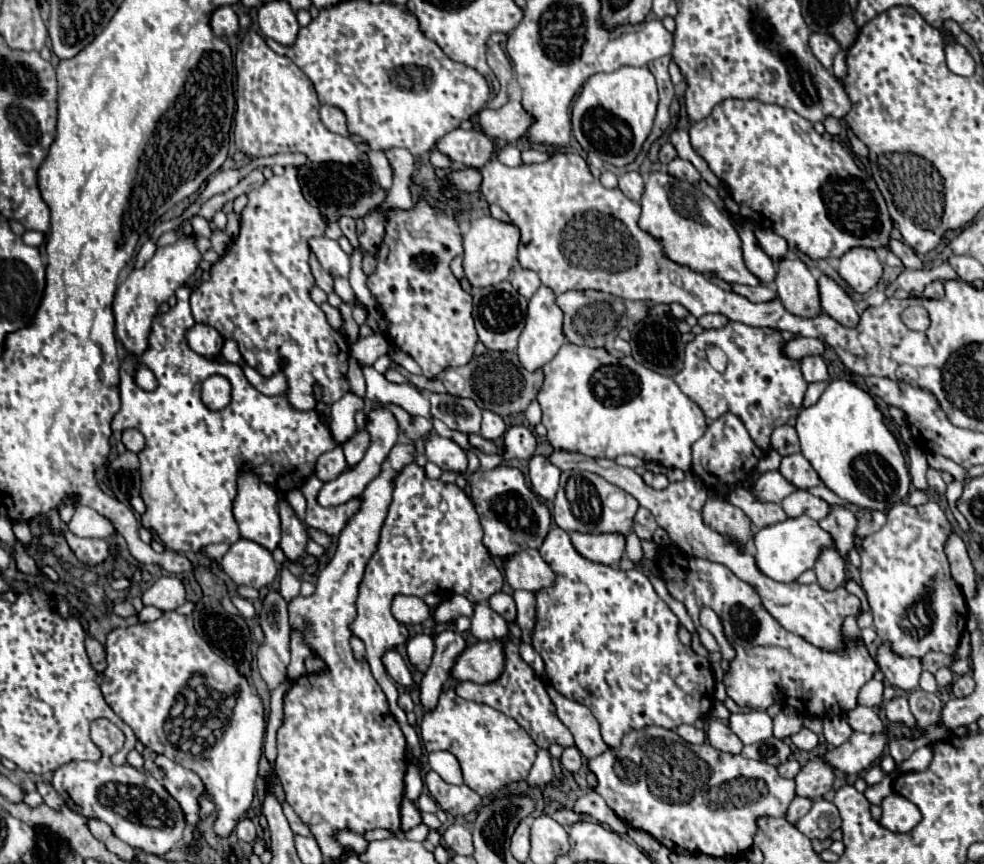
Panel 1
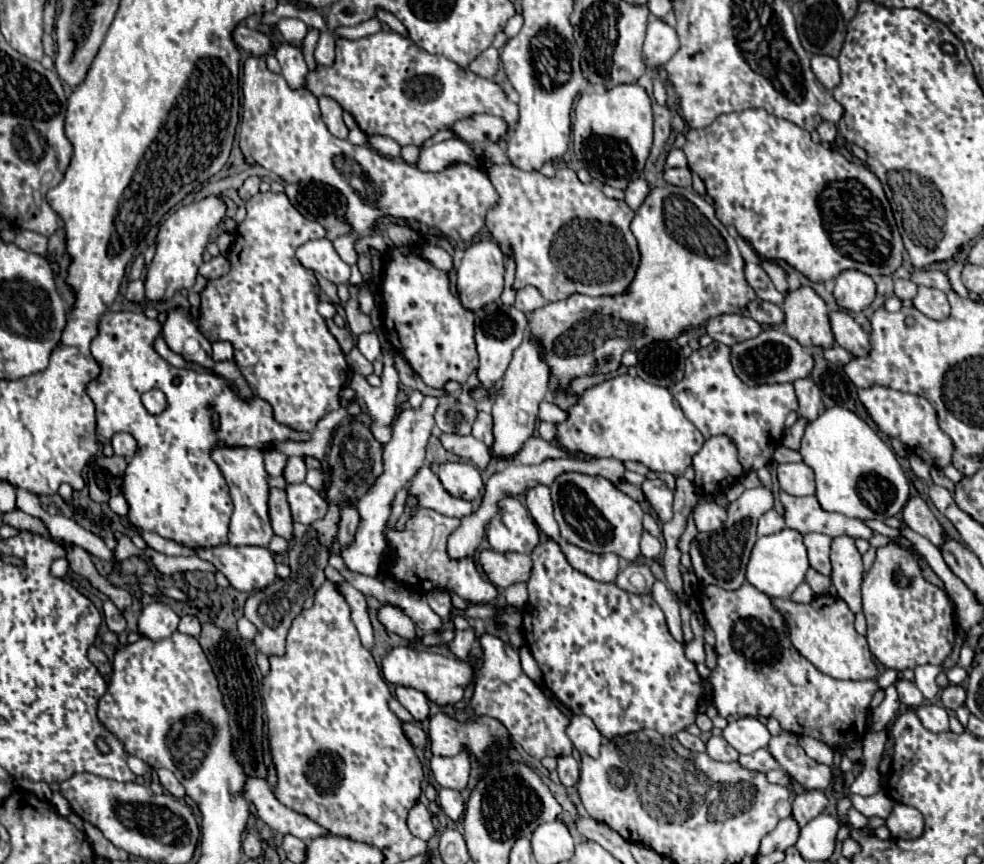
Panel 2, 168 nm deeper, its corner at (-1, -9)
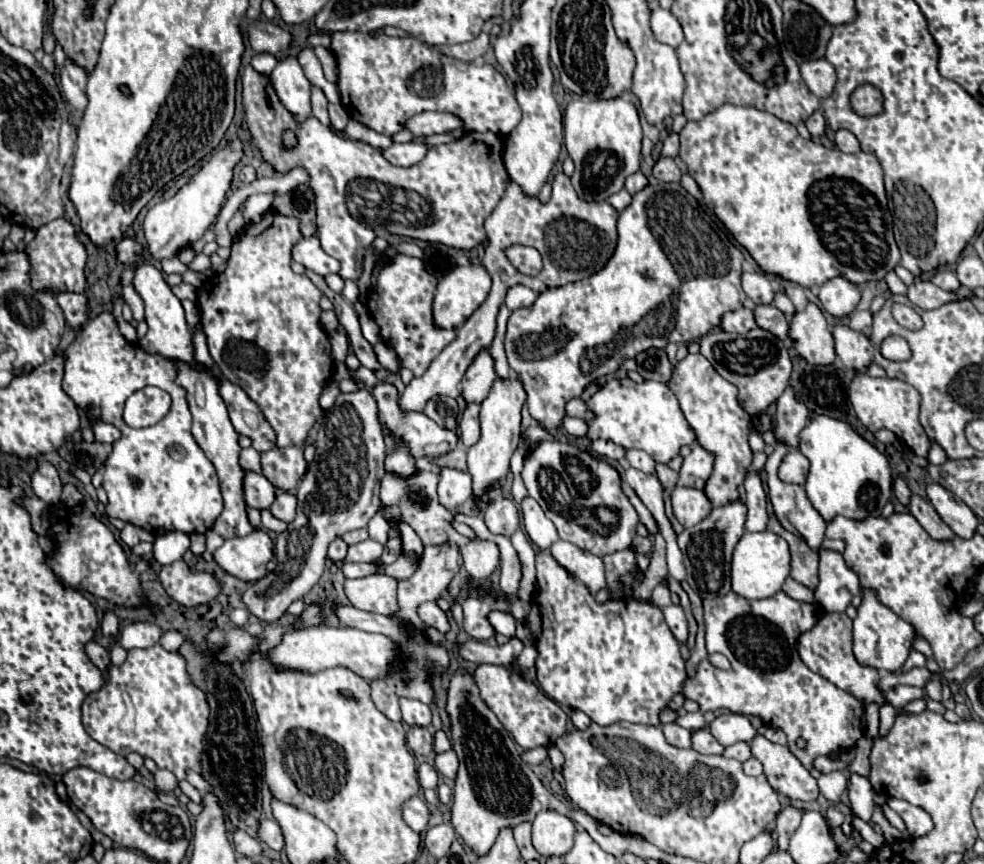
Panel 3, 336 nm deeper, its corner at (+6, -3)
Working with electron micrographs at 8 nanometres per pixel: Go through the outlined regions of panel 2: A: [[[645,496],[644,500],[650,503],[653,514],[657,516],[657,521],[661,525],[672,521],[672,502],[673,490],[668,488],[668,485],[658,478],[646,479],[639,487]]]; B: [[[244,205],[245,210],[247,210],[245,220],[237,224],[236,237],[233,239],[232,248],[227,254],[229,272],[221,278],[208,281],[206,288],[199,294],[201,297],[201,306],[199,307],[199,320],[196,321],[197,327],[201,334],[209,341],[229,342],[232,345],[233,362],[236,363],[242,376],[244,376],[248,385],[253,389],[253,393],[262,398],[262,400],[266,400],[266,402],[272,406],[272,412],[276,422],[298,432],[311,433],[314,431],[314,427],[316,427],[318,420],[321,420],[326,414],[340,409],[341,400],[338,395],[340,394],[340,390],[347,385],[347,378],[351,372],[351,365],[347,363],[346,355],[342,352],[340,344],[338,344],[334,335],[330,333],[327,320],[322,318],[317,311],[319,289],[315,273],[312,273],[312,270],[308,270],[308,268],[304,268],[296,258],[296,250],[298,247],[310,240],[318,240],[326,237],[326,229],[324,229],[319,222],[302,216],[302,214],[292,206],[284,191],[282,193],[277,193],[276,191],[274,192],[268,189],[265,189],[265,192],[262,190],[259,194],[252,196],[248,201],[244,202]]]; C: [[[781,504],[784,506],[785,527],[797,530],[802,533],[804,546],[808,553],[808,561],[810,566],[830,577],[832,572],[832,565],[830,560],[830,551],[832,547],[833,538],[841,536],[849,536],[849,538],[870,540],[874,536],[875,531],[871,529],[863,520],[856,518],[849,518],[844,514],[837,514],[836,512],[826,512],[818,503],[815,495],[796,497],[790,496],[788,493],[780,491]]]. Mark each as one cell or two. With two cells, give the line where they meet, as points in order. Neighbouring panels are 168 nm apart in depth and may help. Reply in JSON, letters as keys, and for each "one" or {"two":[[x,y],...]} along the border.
{"A":"one","B":"one","C":{"two":[[802,533],[817,531],[833,537]]}}

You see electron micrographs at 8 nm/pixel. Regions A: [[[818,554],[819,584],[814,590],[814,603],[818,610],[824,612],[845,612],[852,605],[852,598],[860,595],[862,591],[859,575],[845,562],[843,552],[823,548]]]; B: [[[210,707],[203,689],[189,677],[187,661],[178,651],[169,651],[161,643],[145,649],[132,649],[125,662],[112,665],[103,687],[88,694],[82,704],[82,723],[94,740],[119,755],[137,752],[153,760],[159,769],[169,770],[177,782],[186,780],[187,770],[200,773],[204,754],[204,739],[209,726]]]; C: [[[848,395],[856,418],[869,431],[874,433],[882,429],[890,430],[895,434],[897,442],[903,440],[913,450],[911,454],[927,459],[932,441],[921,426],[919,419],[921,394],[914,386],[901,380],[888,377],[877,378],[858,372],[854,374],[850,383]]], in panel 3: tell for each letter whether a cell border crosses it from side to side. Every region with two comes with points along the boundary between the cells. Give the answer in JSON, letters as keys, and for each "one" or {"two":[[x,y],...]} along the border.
{"A":"one","B":"one","C":"one"}

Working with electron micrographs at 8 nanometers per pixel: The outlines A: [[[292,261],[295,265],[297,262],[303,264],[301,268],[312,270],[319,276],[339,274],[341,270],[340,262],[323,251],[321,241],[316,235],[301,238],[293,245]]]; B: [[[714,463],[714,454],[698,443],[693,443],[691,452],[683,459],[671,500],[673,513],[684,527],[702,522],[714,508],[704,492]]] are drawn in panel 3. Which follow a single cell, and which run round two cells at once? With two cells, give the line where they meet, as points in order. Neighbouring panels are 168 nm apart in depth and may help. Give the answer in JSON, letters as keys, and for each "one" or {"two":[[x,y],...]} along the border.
{"A":"one","B":{"two":[[676,486],[696,488],[703,491]]}}

